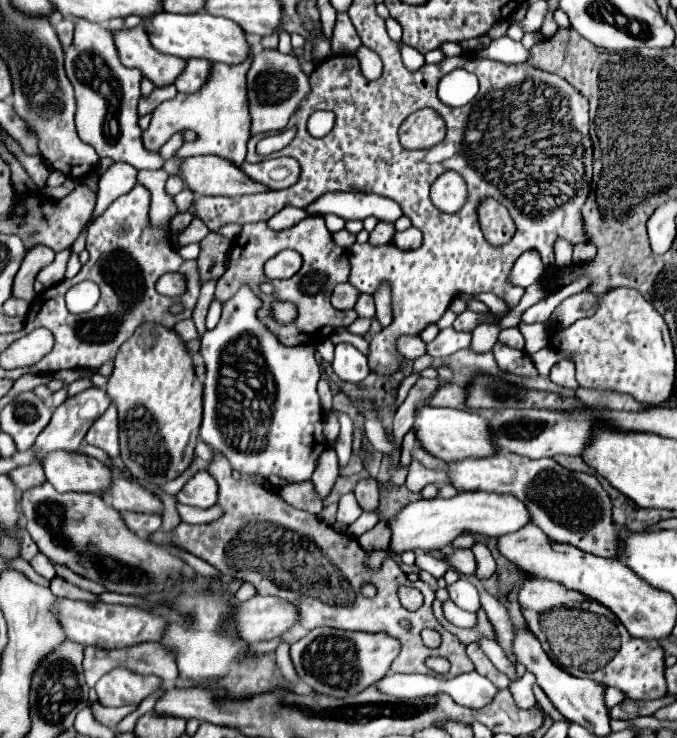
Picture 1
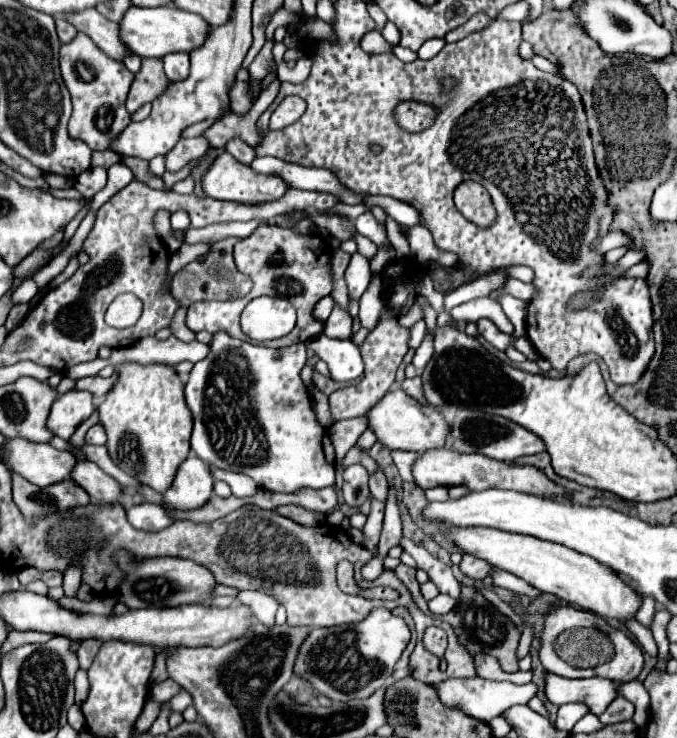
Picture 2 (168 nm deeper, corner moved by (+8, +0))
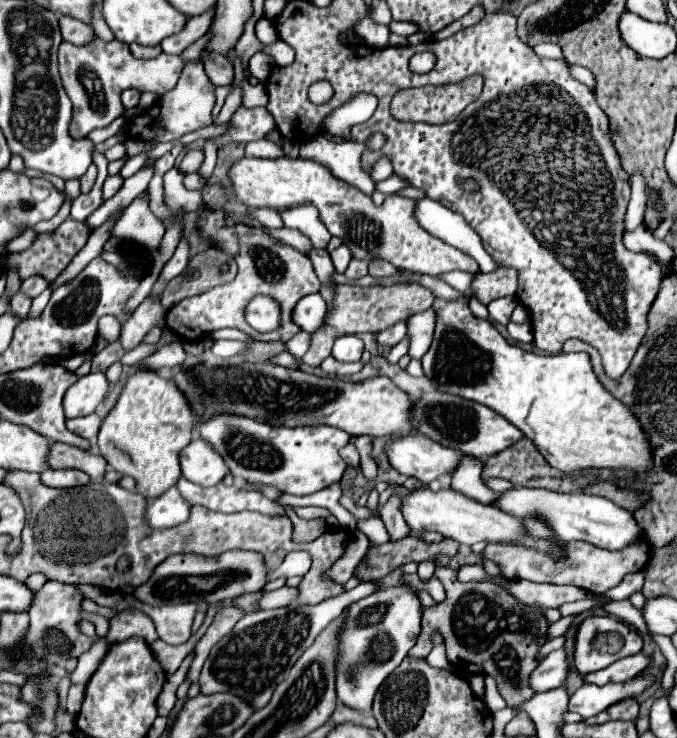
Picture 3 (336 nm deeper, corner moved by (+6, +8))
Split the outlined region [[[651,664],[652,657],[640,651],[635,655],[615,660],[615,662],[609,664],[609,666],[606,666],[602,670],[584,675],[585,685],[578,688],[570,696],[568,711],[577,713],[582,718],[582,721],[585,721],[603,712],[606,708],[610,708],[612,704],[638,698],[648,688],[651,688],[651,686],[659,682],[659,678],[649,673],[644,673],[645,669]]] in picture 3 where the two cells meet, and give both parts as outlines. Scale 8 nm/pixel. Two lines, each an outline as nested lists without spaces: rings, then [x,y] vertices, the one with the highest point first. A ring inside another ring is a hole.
[[[640,651],[635,655],[615,660],[606,668],[584,675],[584,682],[604,686],[608,683],[623,683],[631,680],[634,676],[644,673],[645,669],[652,664],[652,657]]]
[[[642,673],[623,683],[608,683],[604,686],[585,683],[570,696],[568,711],[577,713],[585,721],[610,708],[612,704],[638,698],[658,682],[659,678]]]

